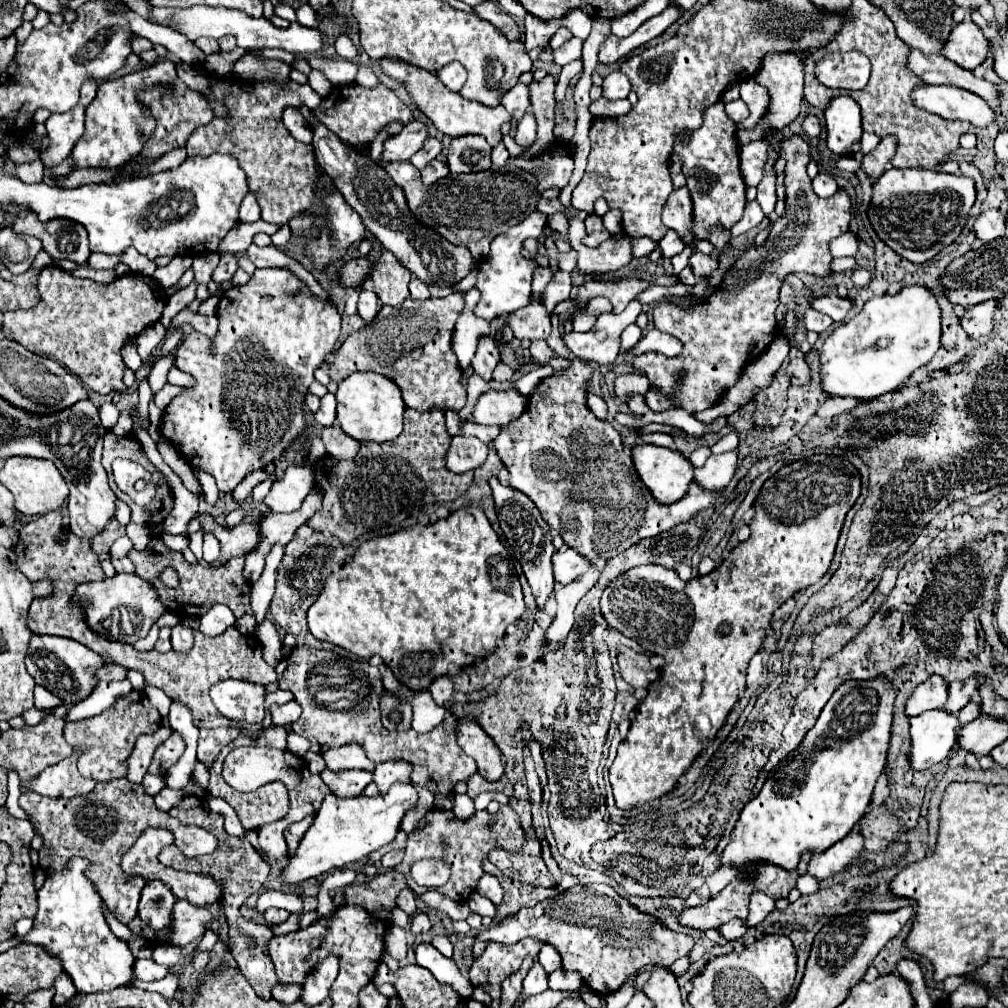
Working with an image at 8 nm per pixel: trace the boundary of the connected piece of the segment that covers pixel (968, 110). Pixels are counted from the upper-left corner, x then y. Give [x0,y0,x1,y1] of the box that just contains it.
[911,85,995,127]

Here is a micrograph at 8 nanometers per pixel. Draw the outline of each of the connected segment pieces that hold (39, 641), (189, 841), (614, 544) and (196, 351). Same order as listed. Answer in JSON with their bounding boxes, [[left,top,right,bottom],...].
[[25,635,103,711],[25,779,217,923],[493,313,719,563],[163,267,341,493]]

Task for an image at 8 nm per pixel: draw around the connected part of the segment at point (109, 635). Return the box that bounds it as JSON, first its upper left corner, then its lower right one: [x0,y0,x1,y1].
[75,573,167,643]

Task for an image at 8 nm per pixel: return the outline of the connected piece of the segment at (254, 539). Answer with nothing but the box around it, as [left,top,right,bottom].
[203,521,261,567]

